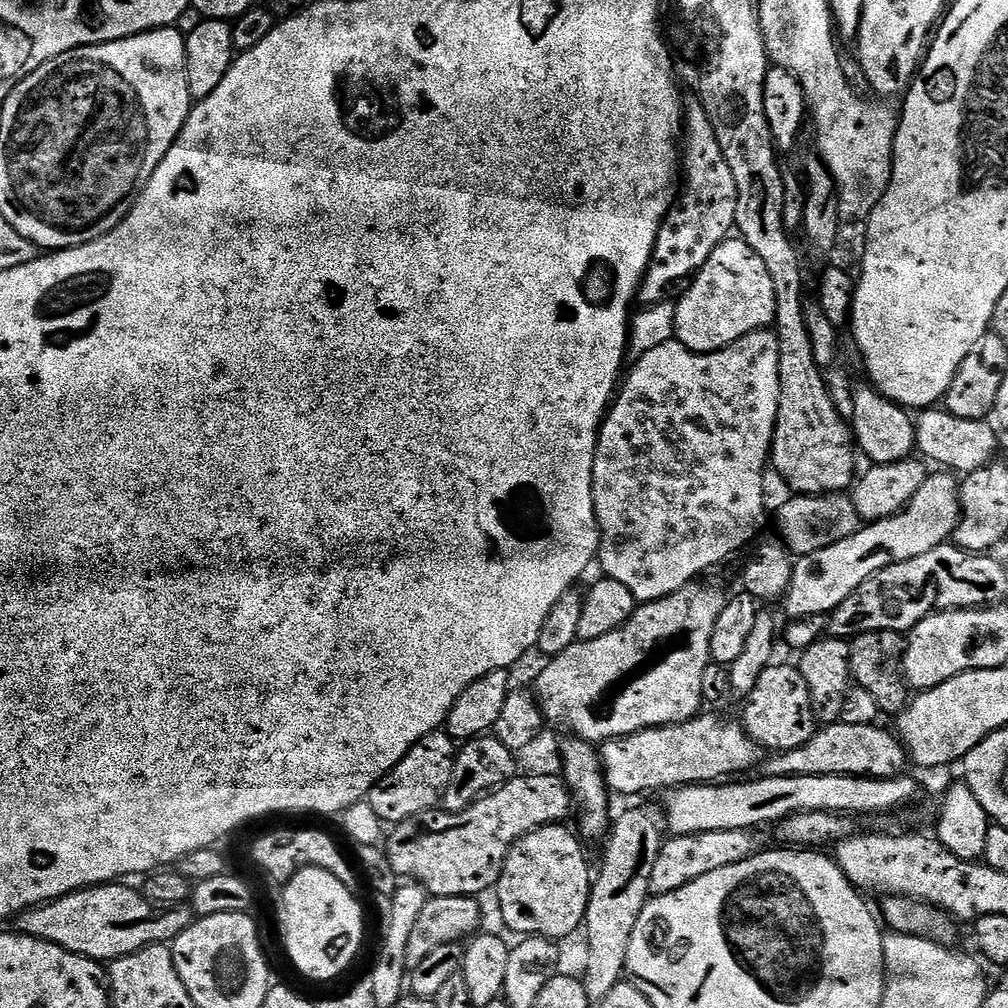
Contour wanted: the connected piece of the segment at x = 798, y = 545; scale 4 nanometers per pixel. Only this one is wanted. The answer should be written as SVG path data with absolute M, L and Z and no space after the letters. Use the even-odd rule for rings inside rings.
M793 495L776 512L776 528L780 531L783 547L793 557L814 554L814 550L822 550L826 546L834 546L834 542L842 542L842 538L850 538L859 532L862 521L854 506L851 495L834 496L797 496Z

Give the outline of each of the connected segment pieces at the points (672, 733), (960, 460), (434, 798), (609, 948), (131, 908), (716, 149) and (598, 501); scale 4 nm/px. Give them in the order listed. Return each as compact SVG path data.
M697 714L681 724L647 728L632 736L604 741L598 751L609 789L617 797L640 796L659 788L671 790L689 784L711 784L739 777L736 776L739 772L748 772L761 763L762 749L750 738L743 723L704 715Z
M924 410L915 417L915 421L919 455L925 461L933 460L941 469L951 470L956 474L967 474L984 468L997 459L997 429L988 420L954 418L947 410Z
M437 730L426 734L412 747L388 773L368 792L366 803L374 806L374 814L384 821L385 825L395 826L403 820L420 816L423 812L431 812L443 801L444 791L450 782L450 774L454 770L457 741L447 731Z
M632 808L615 817L606 837L604 861L595 873L583 927L588 928L588 957L584 960L582 979L589 1005L595 1006L622 983L626 976L626 954L630 934L650 899L650 874L654 858L666 839L666 816L656 808Z
M124 882L97 884L94 888L84 888L80 892L71 892L57 900L52 900L38 908L29 908L18 917L19 931L26 936L39 940L49 940L79 956L85 956L97 962L111 962L126 954L134 954L151 944L168 944L175 940L182 930L192 925L194 913L188 904L179 904L173 908L161 908L159 904L151 904L143 891L127 888Z
M689 99L682 121L682 187L675 204L660 224L652 260L648 263L644 281L640 283L639 303L644 306L660 304L672 296L671 292L680 283L691 281L706 258L714 254L722 241L729 239L736 226L737 210L738 186L734 186L734 170L730 170L726 163L722 146L718 146L706 110L699 99Z
M759 328L742 337L736 344L717 352L692 352L673 339L665 345L657 346L627 369L622 383L600 425L600 437L596 439L594 470L592 471L592 493L596 520L600 523L600 546L598 549L598 568L607 579L622 582L637 602L661 600L674 595L687 584L693 583L703 572L711 570L715 564L731 558L738 548L747 549L753 543L756 531L764 524L764 511L768 500L764 497L764 471L769 471L772 454L772 435L778 418L780 401L780 379L778 378L778 338L775 331Z

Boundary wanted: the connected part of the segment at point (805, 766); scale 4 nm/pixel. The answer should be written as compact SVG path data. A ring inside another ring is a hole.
M839 722L821 727L806 746L769 755L762 764L763 775L869 776L871 780L891 780L905 771L906 753L899 739L880 727L876 724L850 726Z

